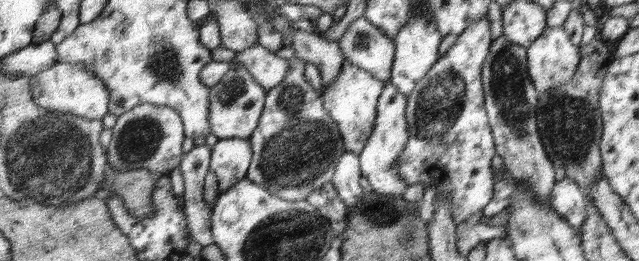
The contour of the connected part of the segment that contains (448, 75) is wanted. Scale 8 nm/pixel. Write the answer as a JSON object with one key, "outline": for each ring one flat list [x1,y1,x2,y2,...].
{"outline":[[484,17,480,21,472,23,470,27,463,34,457,36,457,41,453,47,449,48,449,51,445,55,441,55,435,66,432,67,430,73,423,77,418,82,415,90,407,97,406,106,406,119,410,126,410,139,408,139,408,145,404,149,403,154,400,155,400,159,395,163,395,169,399,172,399,177,403,177,405,185,410,187,414,184,422,184,424,188,429,185,435,186,436,196,445,195,447,203,449,203,449,211,451,211,451,217,453,217,453,223,459,225,459,223,465,223,471,215,481,213,481,209,491,201,491,193,493,193,493,173,491,173,491,157,495,155,495,145,493,145,493,128,489,124,489,114,486,111,486,107,483,107,483,90,481,89,481,69,483,69,483,61,485,57,488,57,490,53,493,40,491,39,491,32,489,30,489,19]]}

